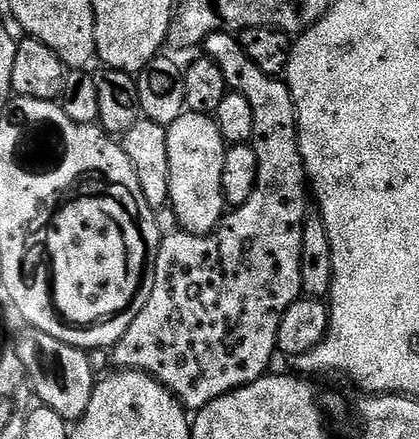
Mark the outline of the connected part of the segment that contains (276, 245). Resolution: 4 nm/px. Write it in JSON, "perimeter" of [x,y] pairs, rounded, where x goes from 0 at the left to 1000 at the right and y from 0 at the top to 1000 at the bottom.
{"perimeter":[[[527,71],[506,75],[487,100],[489,132],[501,134],[520,155],[525,166],[535,166],[535,185],[549,207],[573,212],[592,239],[601,239],[601,267],[611,285],[601,285],[601,312],[594,328],[606,337],[611,367],[616,369],[616,392],[611,394],[611,433],[601,449],[582,467],[556,474],[547,485],[532,490],[530,501],[520,506],[520,522],[508,535],[461,535],[446,526],[427,522],[420,531],[387,538],[387,556],[377,563],[372,576],[372,613],[368,615],[368,638],[363,640],[363,677],[353,677],[353,695],[334,704],[325,720],[325,731],[305,740],[305,759],[286,768],[267,793],[272,806],[272,836],[294,845],[341,845],[346,854],[363,856],[372,868],[382,868],[396,884],[411,893],[420,907],[444,929],[446,938],[470,941],[492,927],[506,913],[535,904],[547,891],[558,891],[566,882],[592,877],[611,868],[647,843],[644,825],[659,811],[659,790],[649,779],[649,756],[659,738],[678,722],[678,713],[711,688],[721,672],[721,642],[716,640],[716,558],[721,556],[721,515],[730,508],[735,474],[730,474],[730,444],[735,453],[735,426],[730,403],[730,380],[716,358],[711,337],[711,251],[702,244],[697,212],[687,194],[666,173],[630,166],[613,148],[601,148],[597,132],[582,121],[582,112],[568,98],[566,87],[551,73]]]}

